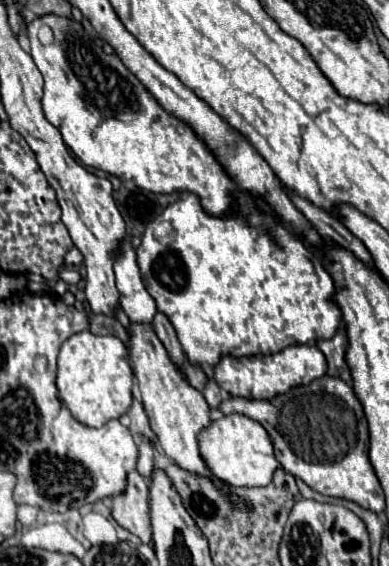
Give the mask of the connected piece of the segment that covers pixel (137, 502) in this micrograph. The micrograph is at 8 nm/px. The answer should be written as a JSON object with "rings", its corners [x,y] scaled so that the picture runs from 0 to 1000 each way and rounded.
{"rings":[[[342,830],[326,837],[326,862],[296,873],[285,883],[285,908],[306,929],[357,947],[362,958],[388,958],[388,922],[383,922],[383,859],[373,845]]]}

